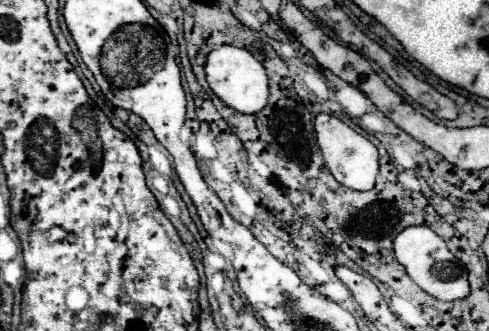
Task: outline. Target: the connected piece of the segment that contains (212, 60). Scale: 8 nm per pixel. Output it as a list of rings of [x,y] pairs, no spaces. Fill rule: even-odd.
[[[234,45],[216,47],[206,61],[206,79],[210,89],[232,109],[240,113],[260,113],[268,103],[268,75],[264,65],[248,51]]]

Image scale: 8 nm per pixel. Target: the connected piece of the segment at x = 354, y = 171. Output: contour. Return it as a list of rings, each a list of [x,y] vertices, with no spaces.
[[[320,113],[316,117],[314,129],[316,129],[320,151],[326,161],[326,169],[334,175],[334,179],[344,187],[356,191],[370,191],[378,175],[378,149],[364,135],[356,133],[352,127],[348,127],[344,121],[340,121],[330,113]]]

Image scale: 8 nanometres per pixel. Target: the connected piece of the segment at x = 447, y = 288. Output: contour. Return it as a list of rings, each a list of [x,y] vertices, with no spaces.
[[[418,225],[418,227],[406,227],[398,237],[394,239],[394,253],[398,263],[406,267],[406,273],[410,279],[424,289],[428,295],[440,299],[440,301],[456,301],[464,299],[470,293],[470,283],[468,283],[468,271],[462,261],[458,261],[450,249],[446,247],[444,239],[438,237],[430,227]]]

